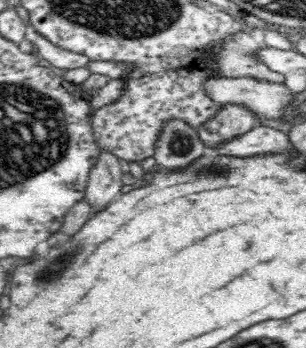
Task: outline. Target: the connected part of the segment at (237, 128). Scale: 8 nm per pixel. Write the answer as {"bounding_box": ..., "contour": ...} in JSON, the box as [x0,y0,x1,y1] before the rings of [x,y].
{"bounding_box":[197,103,257,147],"contour":[[[219,103],[213,117],[199,123],[197,131],[207,147],[215,147],[237,135],[251,131],[257,123],[257,115],[242,103]]]}

